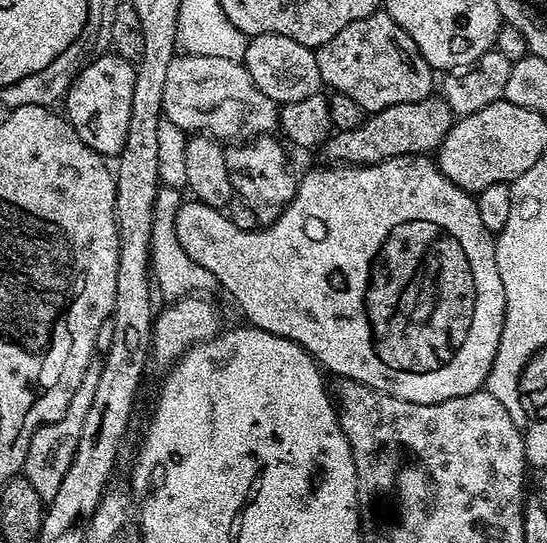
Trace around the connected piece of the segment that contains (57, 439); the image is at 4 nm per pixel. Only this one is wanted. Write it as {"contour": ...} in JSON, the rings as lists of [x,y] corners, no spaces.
{"contour":[[[94,362],[87,366],[83,374],[83,382],[79,382],[79,390],[71,398],[71,406],[67,406],[67,414],[59,418],[59,422],[51,422],[37,428],[31,438],[31,446],[27,450],[23,475],[35,488],[35,494],[41,501],[48,502],[55,498],[59,490],[59,484],[63,482],[63,474],[71,466],[75,458],[75,450],[79,446],[79,433],[83,430],[83,422],[87,419],[87,410],[91,407],[91,401],[95,398],[95,389],[99,386],[99,374],[102,365]]]}

